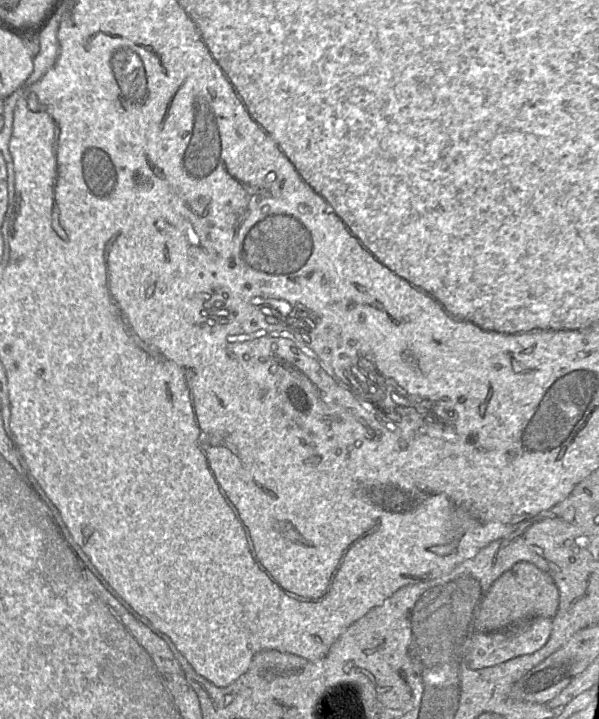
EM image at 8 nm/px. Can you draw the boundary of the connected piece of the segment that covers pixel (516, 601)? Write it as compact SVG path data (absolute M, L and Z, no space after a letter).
M520 561L493 582L477 609L474 630L495 632L533 617L551 619L558 603L559 592L552 577L531 562Z

